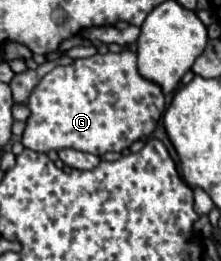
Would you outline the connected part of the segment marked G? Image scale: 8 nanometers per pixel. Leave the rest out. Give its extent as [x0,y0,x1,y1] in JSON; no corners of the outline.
[22,51,164,155]

